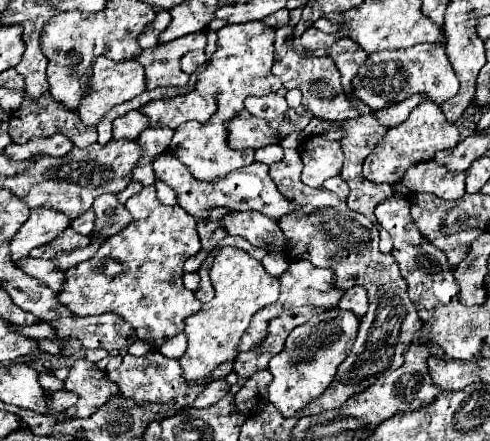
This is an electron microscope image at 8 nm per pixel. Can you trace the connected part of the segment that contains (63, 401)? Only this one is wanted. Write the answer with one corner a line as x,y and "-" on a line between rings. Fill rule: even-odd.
54,391
50,393
50,405
52,409
58,413
62,409
68,409
76,403
76,395
74,393
66,393
66,391

